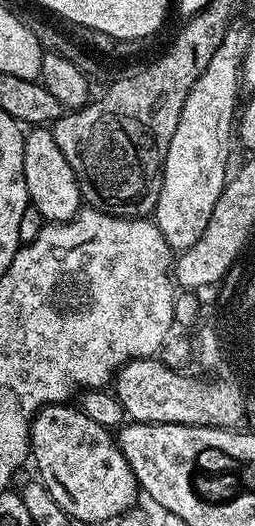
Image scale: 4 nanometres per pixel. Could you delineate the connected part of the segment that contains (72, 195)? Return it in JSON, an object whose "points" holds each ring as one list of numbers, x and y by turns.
{"points":[[34,128,24,140,24,184,28,188,30,205,40,212,47,223,71,222,79,210,83,209,82,193,78,187,78,177,74,175,72,164,64,160,60,144,56,144,53,129]]}

